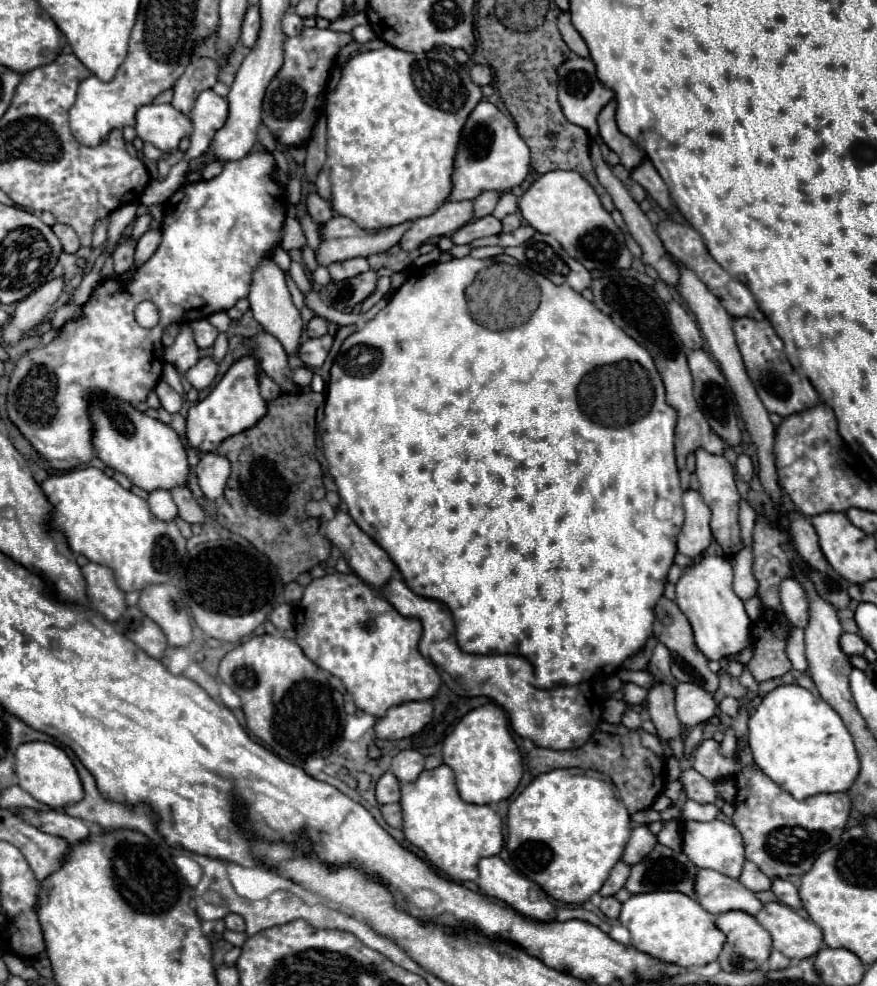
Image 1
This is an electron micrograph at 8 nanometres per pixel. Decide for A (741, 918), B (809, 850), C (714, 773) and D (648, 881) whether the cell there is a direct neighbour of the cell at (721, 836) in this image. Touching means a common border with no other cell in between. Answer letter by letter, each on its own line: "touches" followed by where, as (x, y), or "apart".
A: apart
B: touches (741, 838)
C: apart
D: touches (691, 860)

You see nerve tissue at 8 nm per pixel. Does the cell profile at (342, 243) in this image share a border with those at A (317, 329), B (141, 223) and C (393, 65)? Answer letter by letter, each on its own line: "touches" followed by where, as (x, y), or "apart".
A: apart
B: apart
C: touches (367, 228)

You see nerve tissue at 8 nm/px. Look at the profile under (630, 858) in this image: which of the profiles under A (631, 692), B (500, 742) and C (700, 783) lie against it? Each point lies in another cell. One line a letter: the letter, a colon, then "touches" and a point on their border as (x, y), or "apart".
A: apart
B: apart
C: apart

